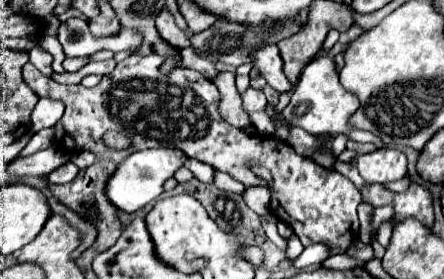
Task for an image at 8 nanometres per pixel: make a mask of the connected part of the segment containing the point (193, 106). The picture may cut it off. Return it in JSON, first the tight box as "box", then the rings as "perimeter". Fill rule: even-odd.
{"box":[23,54,361,252],"perimeter":[[[133,54],[129,58],[125,58],[123,62],[119,62],[115,66],[115,70],[107,76],[103,76],[103,80],[95,86],[95,88],[85,88],[81,84],[77,86],[63,86],[57,84],[53,78],[43,76],[33,64],[25,64],[23,66],[23,80],[27,82],[27,86],[41,98],[53,98],[53,100],[63,100],[65,102],[65,114],[63,118],[57,122],[55,130],[55,138],[53,144],[57,144],[59,148],[67,148],[69,152],[77,152],[77,150],[89,150],[93,152],[97,158],[109,158],[113,162],[121,162],[125,156],[129,156],[131,152],[137,150],[145,150],[145,148],[177,148],[181,152],[185,152],[187,158],[195,158],[199,162],[209,164],[211,168],[225,172],[229,176],[233,176],[235,180],[243,182],[245,186],[267,186],[271,190],[271,204],[269,210],[271,214],[289,224],[293,228],[293,232],[297,234],[297,238],[301,240],[303,246],[307,244],[329,244],[329,248],[337,250],[337,252],[345,252],[341,248],[347,248],[349,244],[353,244],[357,240],[359,234],[359,218],[357,218],[357,206],[361,204],[361,192],[339,172],[335,170],[325,170],[321,166],[317,166],[315,162],[311,162],[307,156],[299,156],[285,140],[279,140],[277,136],[261,136],[261,134],[247,134],[231,124],[227,124],[217,106],[219,106],[219,90],[215,88],[215,84],[211,80],[207,80],[203,74],[199,74],[197,70],[185,68],[181,64],[181,58],[177,58],[177,66],[169,72],[163,74],[159,68],[163,64],[163,56],[159,54],[149,54],[149,56],[141,56],[141,54]],[[109,130],[119,130],[119,132],[127,132],[127,136],[133,138],[133,146],[129,150],[111,150],[105,148],[101,144],[101,138],[105,132]],[[247,162],[255,162],[259,166],[265,166],[271,170],[273,178],[271,182],[265,182],[257,176],[253,176],[253,172],[247,168]]]}

